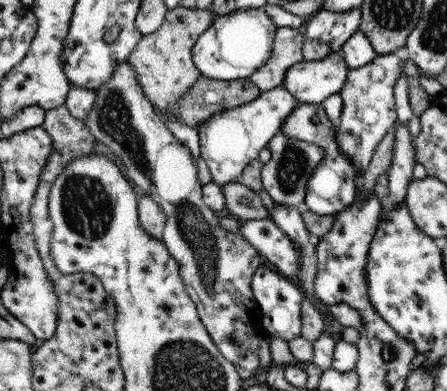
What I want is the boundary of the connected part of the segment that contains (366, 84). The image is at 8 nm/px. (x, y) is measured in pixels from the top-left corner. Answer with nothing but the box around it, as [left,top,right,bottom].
[336,52,405,174]

